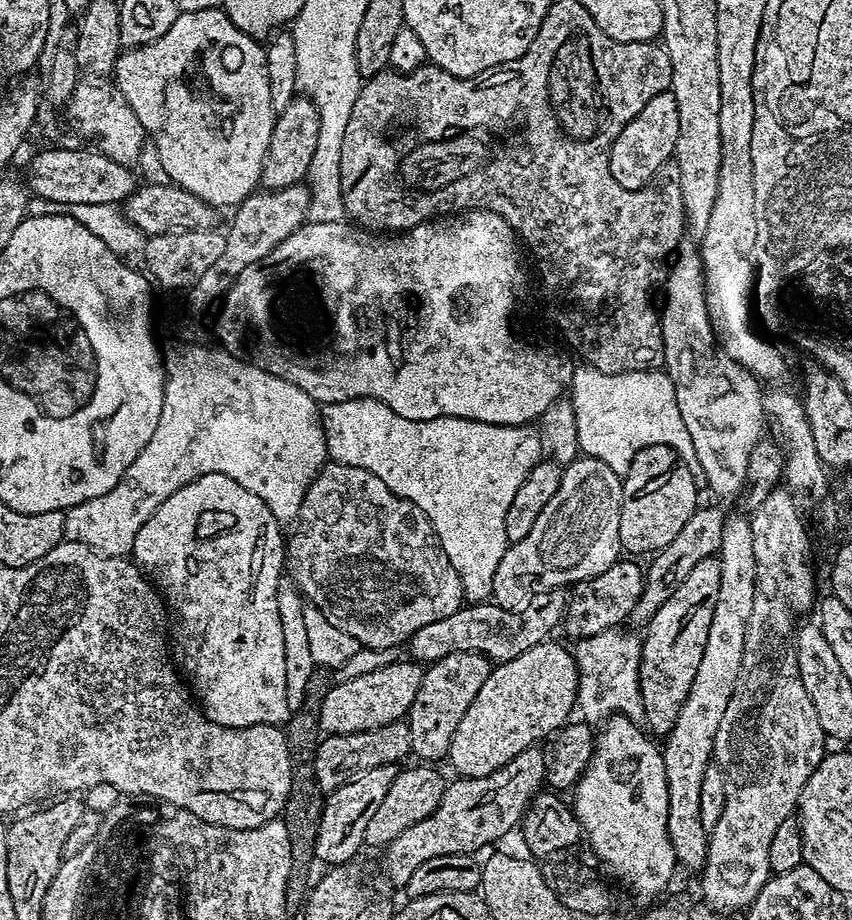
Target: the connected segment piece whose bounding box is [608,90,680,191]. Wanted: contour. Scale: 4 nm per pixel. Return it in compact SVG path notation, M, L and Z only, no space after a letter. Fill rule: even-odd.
M671 90L659 92L658 97L660 108L652 108L652 112L648 112L647 106L644 106L612 143L611 154L608 156L610 172L622 189L636 191L644 187L675 155L680 116L672 116L672 112L678 112L678 104ZM640 120L648 120L648 124L640 124Z

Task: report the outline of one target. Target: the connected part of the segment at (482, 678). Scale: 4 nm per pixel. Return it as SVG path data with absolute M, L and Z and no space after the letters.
M456 652L431 661L424 668L424 677L418 686L418 694L408 707L406 723L412 731L413 753L420 756L447 757L448 747L454 738L454 730L458 730L458 722L462 714L474 702L478 690L482 690L482 682L486 682L490 671L489 657L478 652Z

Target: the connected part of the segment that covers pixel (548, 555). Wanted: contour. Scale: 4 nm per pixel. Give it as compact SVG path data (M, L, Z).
M583 454L569 459L563 465L560 473L560 481L546 506L534 518L534 526L530 526L530 534L522 538L522 542L508 544L504 557L498 562L497 572L493 576L493 590L491 599L501 606L508 604L520 604L524 600L524 595L532 588L532 583L539 576L544 576L547 572L556 572L559 568L572 568L592 547L596 544L599 536L604 536L607 532L619 533L620 530L620 505L622 503L622 478L593 456Z

